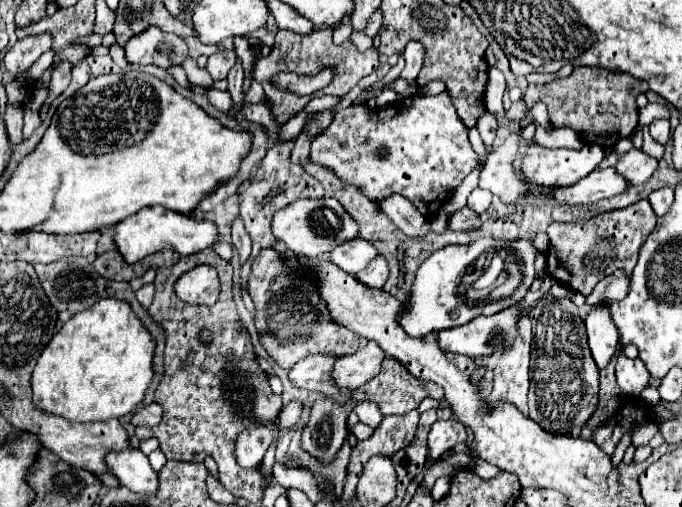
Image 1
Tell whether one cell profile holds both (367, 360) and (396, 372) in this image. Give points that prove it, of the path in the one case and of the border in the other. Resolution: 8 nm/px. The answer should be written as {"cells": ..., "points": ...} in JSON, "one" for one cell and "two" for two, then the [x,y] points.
{"cells":"two","points":[[351,393],[354,393],[356,389],[364,386],[369,380],[372,380],[379,374],[386,355]]}

